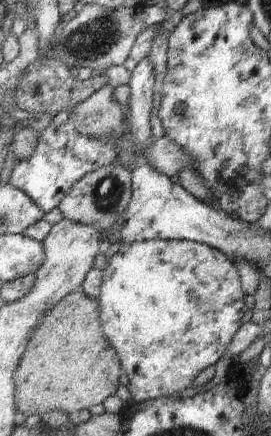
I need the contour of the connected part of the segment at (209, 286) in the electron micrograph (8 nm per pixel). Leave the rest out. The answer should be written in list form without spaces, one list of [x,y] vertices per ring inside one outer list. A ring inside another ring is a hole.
[[[144,240],[122,244],[103,271],[99,320],[128,377],[131,403],[141,403],[192,387],[193,379],[227,353],[247,309],[238,270],[231,259],[209,245],[192,240]]]

